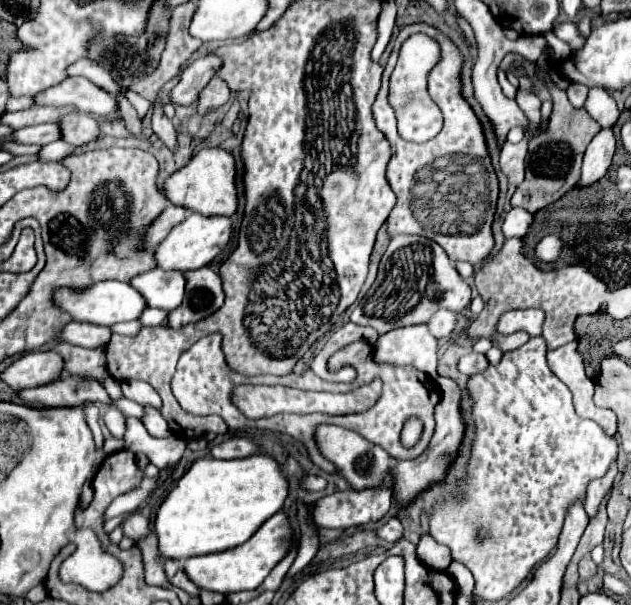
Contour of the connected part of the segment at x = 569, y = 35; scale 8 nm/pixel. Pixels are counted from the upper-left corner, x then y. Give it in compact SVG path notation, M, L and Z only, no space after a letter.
M566 20L566 22L558 22L558 24L552 28L552 32L554 32L560 40L568 42L568 44L572 46L572 50L578 50L578 48L584 46L584 38L578 34L576 24L570 22L570 20Z

